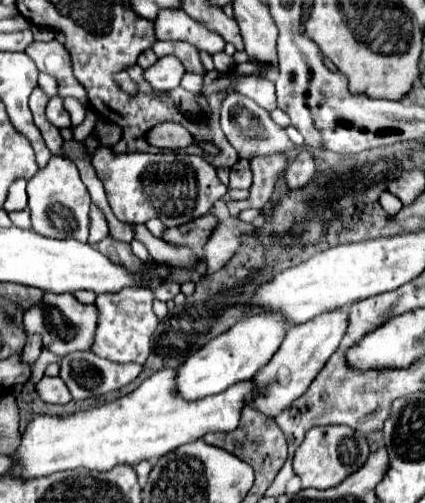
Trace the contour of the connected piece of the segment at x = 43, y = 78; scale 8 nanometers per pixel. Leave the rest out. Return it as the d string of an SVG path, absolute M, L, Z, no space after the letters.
M39 73L39 87L43 89L43 93L47 97L55 97L57 95L57 79L47 75L47 73Z

